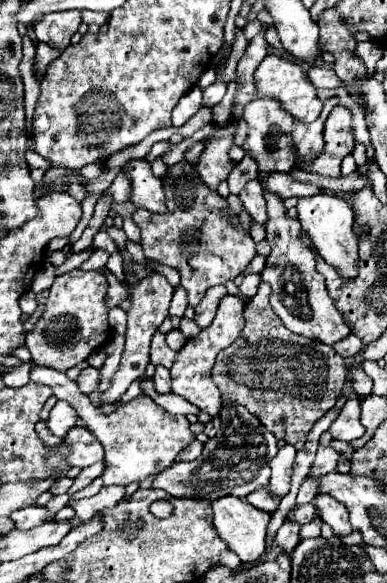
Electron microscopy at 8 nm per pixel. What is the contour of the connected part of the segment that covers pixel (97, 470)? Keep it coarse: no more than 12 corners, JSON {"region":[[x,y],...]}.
{"region":[[103,463],[81,469],[73,481],[69,495],[87,487],[103,473]]}

